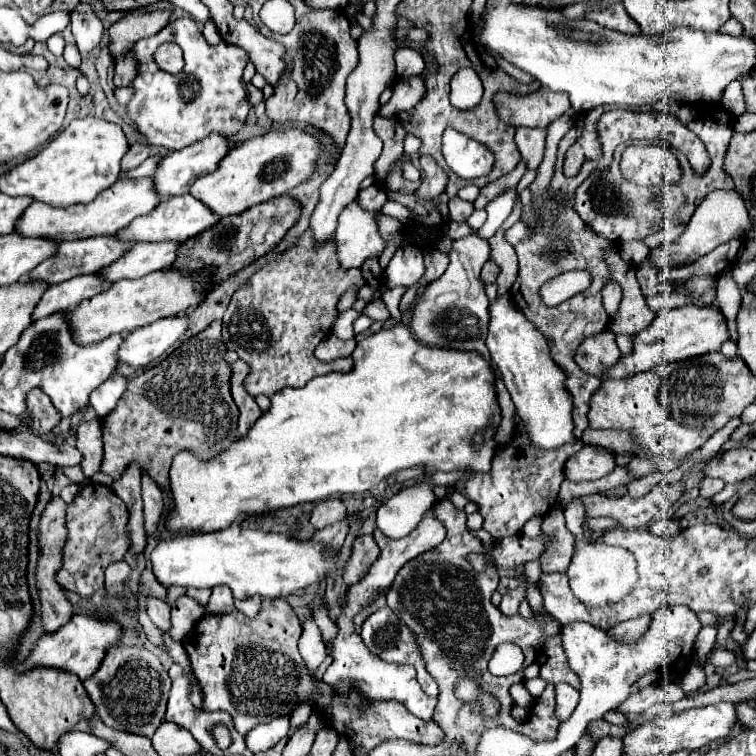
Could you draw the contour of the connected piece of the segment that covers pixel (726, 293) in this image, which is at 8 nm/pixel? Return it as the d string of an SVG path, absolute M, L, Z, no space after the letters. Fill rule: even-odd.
M721 274L719 282L717 282L717 302L723 308L723 314L729 322L729 330L731 330L731 342L737 342L737 312L741 306L741 290L737 288L737 284L733 282L733 278L729 274Z

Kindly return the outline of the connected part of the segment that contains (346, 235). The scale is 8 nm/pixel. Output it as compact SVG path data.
M359 200L351 202L339 216L335 230L337 256L343 268L359 268L367 258L379 258L385 250L385 240L379 232L379 216L383 212L369 212L359 206Z

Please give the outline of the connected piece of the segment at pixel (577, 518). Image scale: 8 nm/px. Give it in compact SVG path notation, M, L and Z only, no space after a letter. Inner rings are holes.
M575 498L565 506L565 520L567 520L567 524L565 524L567 530L571 530L571 534L575 536L575 542L573 542L575 552L573 552L571 564L567 568L567 578L569 578L569 586L571 586L573 594L583 604L599 608L599 606L611 604L613 598L615 598L615 592L631 590L631 578L635 578L635 568L637 568L637 562L635 562L633 554L625 548L599 544L595 540L585 538L585 530L583 530L585 510L583 510L583 504L581 504L581 498Z

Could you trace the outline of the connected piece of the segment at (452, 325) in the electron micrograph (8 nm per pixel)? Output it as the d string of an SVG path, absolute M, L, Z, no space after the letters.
M477 232L453 242L453 248L449 252L449 258L451 258L449 268L439 280L431 282L425 288L423 296L411 310L411 328L421 342L435 344L439 348L451 348L451 350L453 348L465 350L465 352L473 350L473 352L479 352L491 364L491 356L485 346L487 322L489 322L489 300L483 290L485 284L479 278L483 264L489 260L489 252L491 252L489 244L481 240Z

